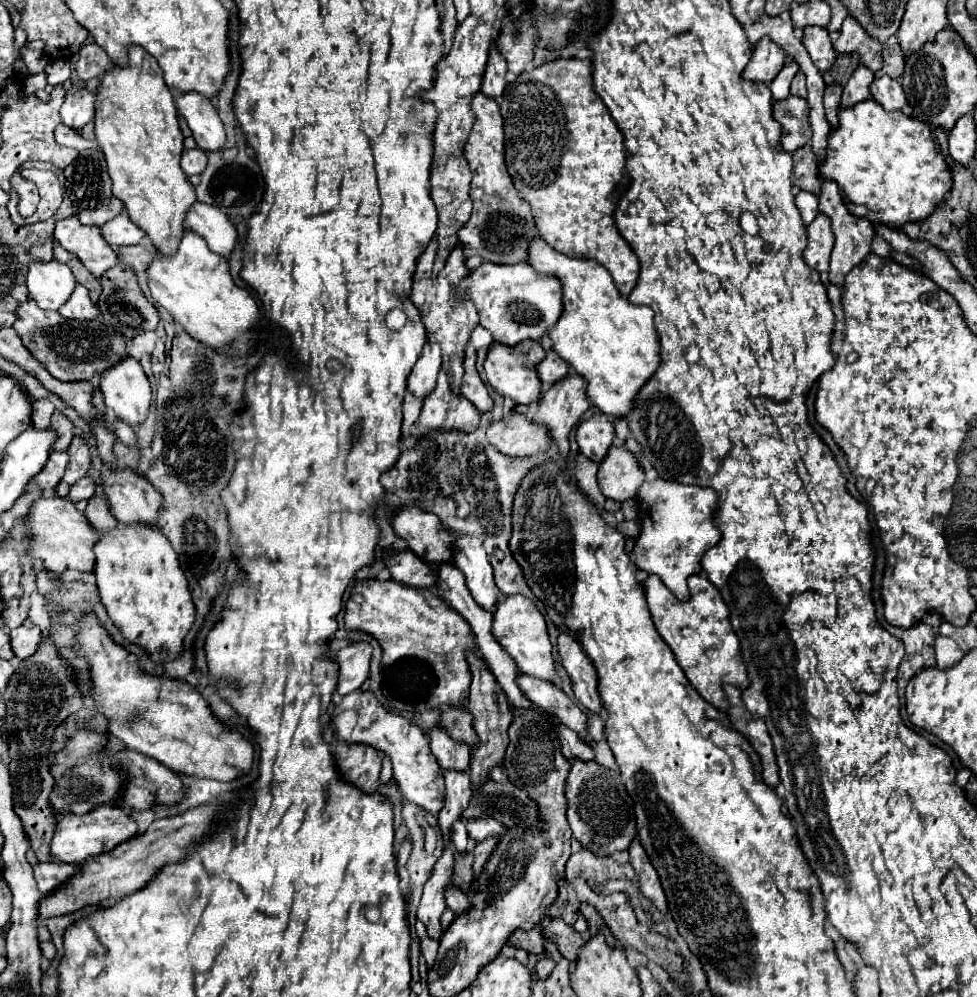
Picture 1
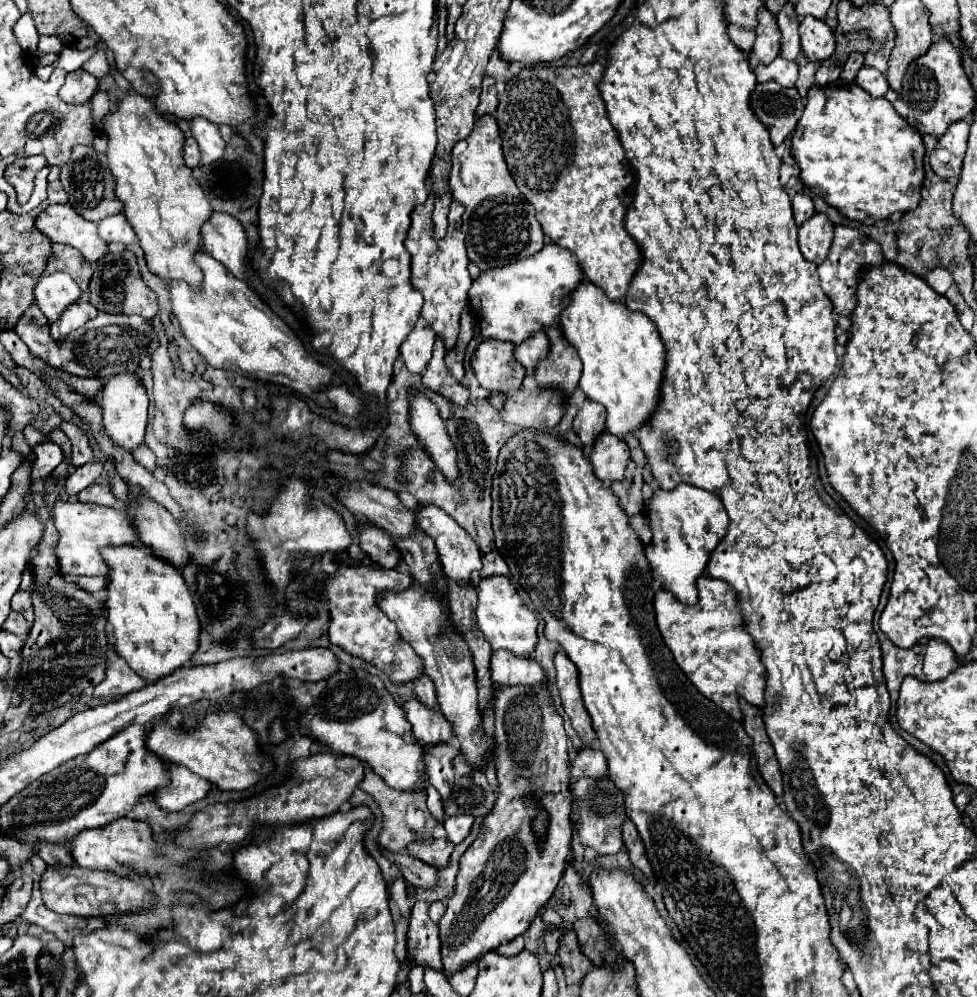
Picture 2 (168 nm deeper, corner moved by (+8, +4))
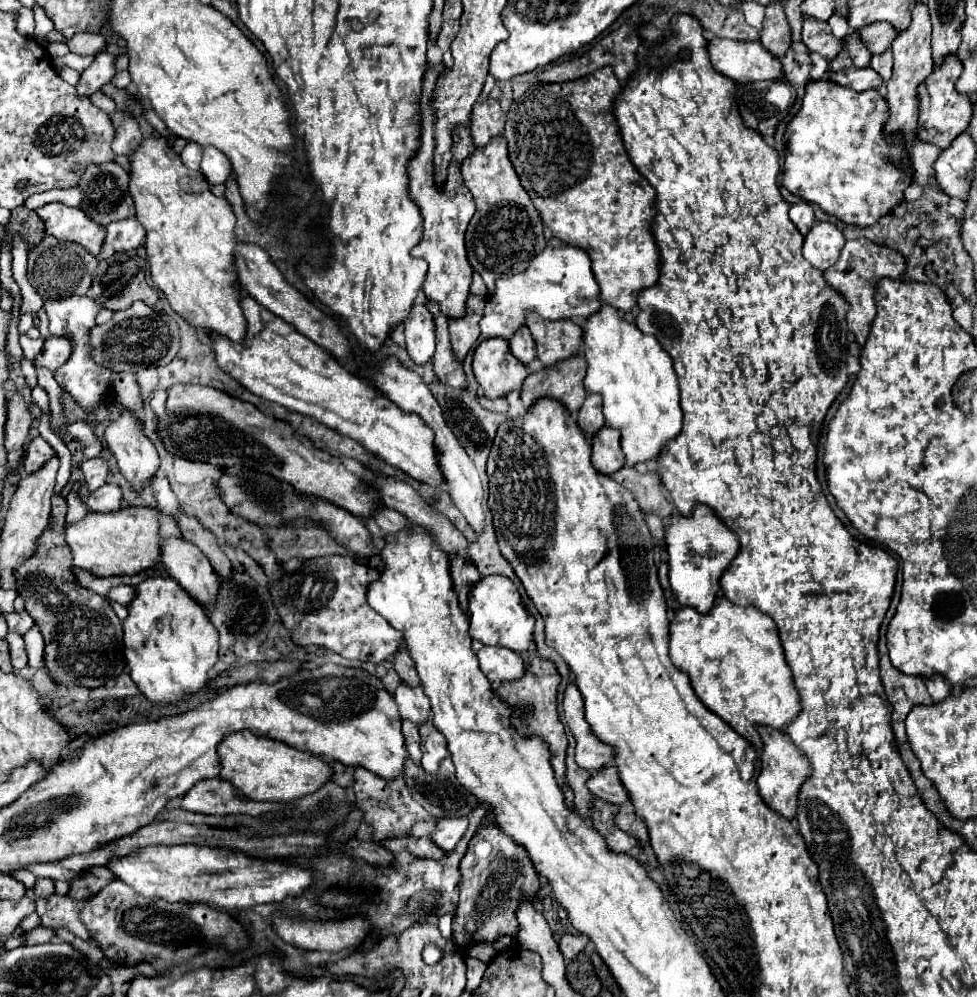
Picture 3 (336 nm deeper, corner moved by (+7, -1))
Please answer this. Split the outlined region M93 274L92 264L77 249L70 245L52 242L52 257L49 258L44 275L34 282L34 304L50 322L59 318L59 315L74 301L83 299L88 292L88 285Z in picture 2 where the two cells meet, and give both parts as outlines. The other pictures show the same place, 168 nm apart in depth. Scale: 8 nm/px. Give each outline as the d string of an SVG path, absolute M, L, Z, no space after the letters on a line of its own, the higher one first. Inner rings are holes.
M52 242L52 257L49 258L44 274L62 271L73 278L84 294L88 292L88 285L93 274L92 264L77 249L70 245Z
M55 271L38 277L34 282L33 296L34 304L52 322L74 301L83 299L84 293L69 274Z

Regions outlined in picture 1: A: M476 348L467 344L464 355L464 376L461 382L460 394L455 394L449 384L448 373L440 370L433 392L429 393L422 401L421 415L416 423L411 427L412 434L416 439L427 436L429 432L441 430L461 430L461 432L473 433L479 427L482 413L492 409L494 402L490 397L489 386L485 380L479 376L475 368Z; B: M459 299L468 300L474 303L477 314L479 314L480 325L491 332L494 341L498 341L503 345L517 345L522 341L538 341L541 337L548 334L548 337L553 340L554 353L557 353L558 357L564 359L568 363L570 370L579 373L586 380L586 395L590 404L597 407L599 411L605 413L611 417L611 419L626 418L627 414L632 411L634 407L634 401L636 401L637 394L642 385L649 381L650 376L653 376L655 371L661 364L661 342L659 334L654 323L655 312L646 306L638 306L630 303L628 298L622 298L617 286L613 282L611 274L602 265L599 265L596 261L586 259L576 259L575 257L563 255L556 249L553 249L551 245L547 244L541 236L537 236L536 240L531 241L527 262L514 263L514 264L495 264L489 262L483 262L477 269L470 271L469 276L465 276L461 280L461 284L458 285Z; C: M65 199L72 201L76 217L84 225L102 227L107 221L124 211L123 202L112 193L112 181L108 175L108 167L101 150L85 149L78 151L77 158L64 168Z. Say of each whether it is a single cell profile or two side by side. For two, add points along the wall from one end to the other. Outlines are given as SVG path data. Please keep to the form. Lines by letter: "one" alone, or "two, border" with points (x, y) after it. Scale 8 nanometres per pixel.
A: two, border (459, 394), (462, 394), (481, 414)
B: two, border (525, 262), (539, 272), (554, 275), (560, 281), (562, 311), (547, 330), (548, 333)
C: one

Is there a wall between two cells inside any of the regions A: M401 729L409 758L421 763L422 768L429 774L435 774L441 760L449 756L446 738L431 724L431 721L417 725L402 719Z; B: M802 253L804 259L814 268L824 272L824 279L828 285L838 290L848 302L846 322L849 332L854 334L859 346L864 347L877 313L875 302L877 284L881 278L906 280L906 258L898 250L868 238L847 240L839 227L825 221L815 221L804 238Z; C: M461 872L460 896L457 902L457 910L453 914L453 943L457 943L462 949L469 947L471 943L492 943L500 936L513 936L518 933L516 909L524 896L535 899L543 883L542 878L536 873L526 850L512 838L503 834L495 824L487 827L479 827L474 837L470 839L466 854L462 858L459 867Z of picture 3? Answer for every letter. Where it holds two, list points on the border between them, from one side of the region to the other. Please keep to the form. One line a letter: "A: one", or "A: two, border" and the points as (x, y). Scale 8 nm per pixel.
A: two, border (419, 725), (419, 744), (421, 762)
B: two, border (847, 240), (841, 247), (838, 259), (824, 272)
C: one

